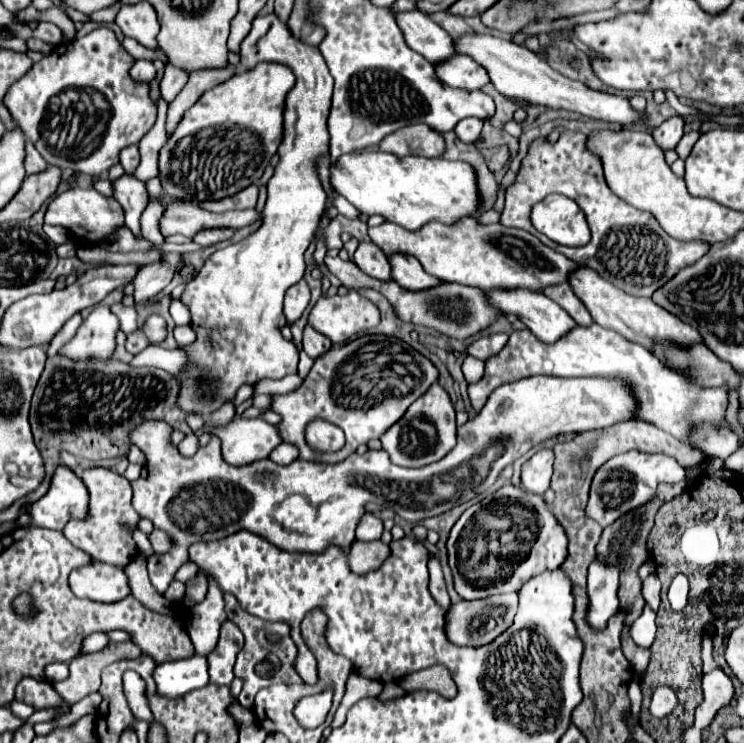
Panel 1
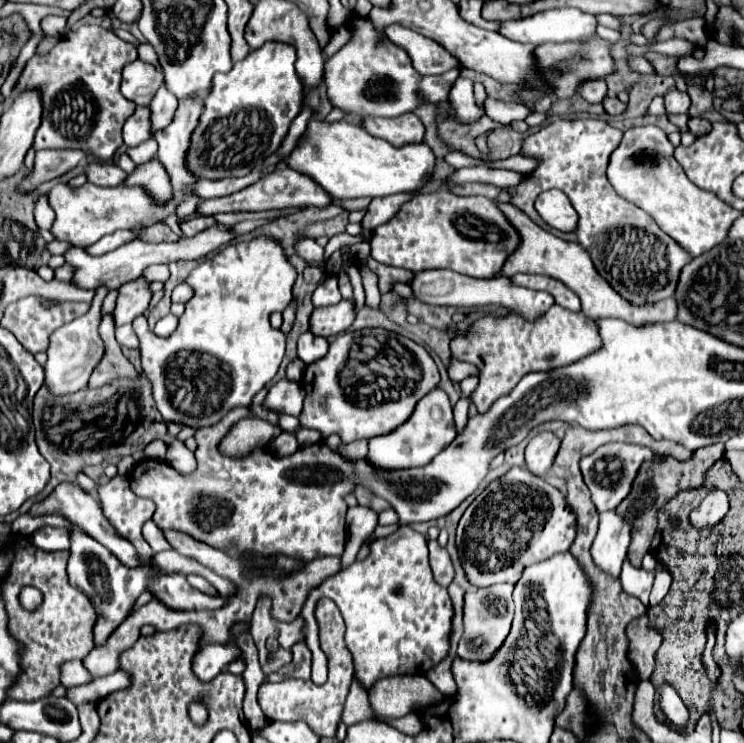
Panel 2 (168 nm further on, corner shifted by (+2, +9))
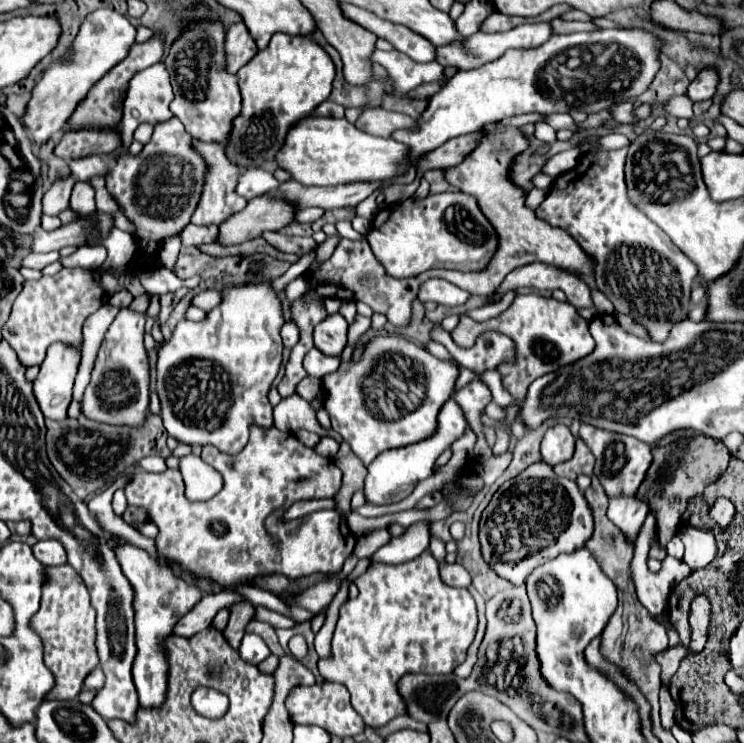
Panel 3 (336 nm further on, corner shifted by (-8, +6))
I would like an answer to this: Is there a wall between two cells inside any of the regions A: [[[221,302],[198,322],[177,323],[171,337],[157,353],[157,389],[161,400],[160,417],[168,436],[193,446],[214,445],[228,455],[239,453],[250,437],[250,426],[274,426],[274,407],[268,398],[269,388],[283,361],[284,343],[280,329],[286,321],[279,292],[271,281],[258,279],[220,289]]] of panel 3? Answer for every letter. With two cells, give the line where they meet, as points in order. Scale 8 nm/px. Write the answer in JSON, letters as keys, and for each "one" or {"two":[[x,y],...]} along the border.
{"A":"one"}

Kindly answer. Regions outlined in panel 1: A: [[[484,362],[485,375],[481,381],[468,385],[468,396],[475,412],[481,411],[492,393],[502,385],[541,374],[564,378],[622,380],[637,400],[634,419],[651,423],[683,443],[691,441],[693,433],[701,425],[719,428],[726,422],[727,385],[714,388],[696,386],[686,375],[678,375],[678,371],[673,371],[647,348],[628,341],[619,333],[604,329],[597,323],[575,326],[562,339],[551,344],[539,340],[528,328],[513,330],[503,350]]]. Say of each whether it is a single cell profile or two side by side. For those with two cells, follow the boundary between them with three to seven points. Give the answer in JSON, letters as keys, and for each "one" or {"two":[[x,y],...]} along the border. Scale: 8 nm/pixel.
{"A":"one"}

